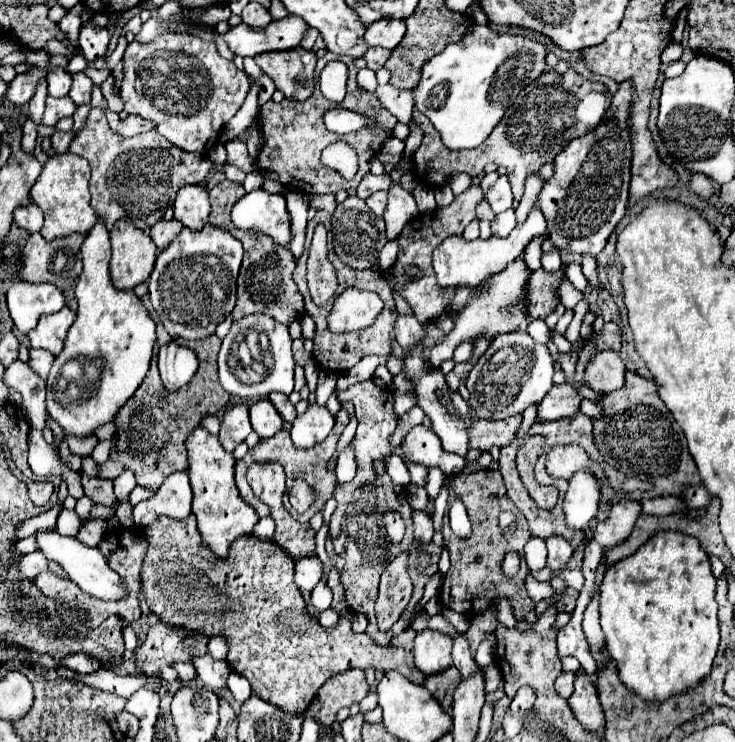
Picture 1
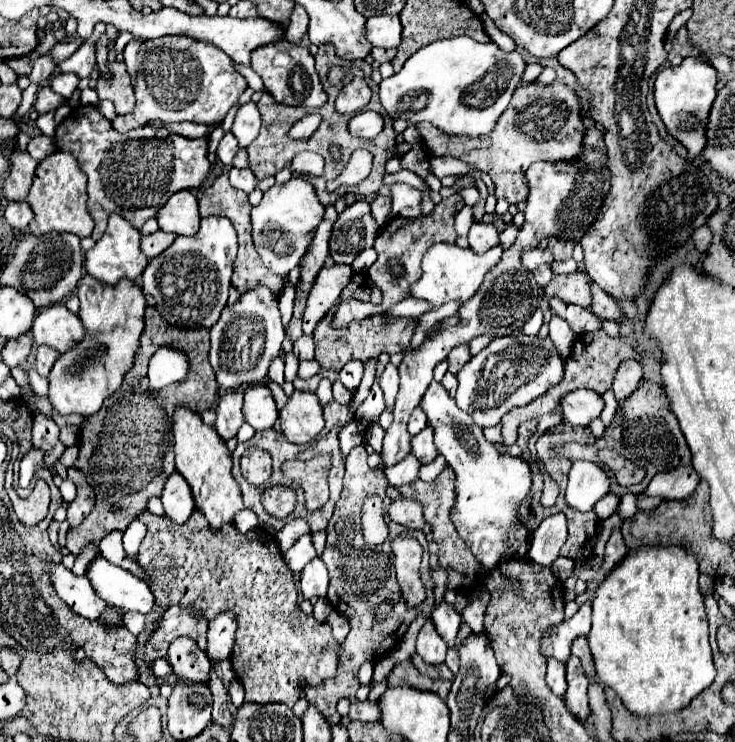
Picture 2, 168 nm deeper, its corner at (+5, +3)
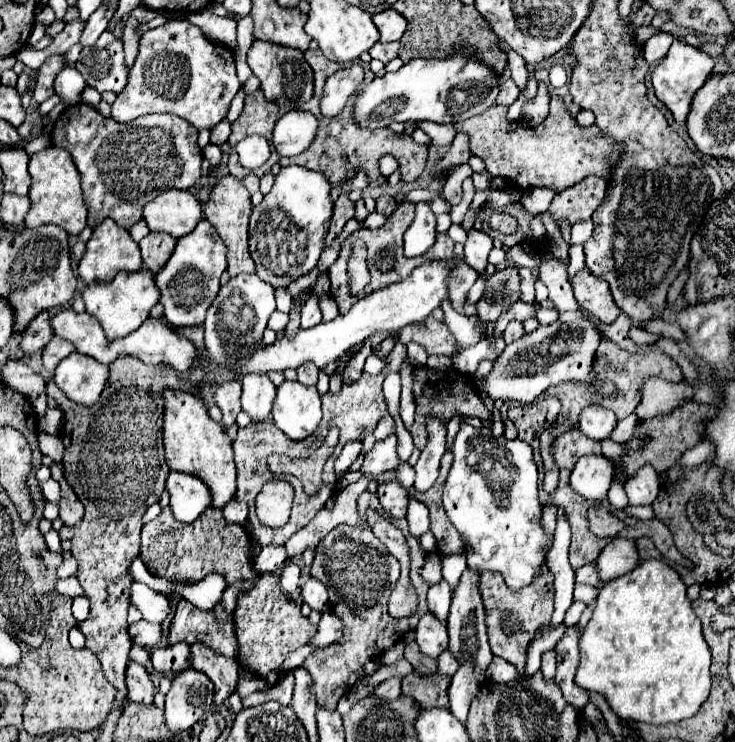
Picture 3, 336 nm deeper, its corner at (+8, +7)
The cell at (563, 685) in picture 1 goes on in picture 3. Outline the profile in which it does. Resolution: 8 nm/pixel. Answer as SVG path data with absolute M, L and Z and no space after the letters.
M547 651L543 653L543 663L541 663L541 671L543 671L543 677L547 681L555 679L555 669L557 669L557 659L555 659L555 651Z

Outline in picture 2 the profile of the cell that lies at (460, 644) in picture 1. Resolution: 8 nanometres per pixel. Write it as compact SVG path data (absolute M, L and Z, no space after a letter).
M442 601L442 603L434 609L434 613L432 613L432 621L434 621L440 637L448 643L448 647L452 647L452 645L454 645L454 639L456 639L456 635L458 635L458 627L460 627L460 623L462 623L460 613L458 613L452 605L448 605L446 601Z

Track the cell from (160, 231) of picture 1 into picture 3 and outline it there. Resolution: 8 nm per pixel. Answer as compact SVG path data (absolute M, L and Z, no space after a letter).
M149 233L141 243L141 255L143 255L143 263L147 269L151 269L153 273L157 273L165 263L167 259L171 257L173 249L175 249L175 243L177 239L167 235L167 233Z

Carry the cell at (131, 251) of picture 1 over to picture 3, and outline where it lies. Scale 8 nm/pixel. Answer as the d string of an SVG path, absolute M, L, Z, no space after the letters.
M105 219L103 225L99 225L93 231L91 239L87 241L87 249L85 249L83 259L79 261L77 273L85 283L91 283L91 281L111 281L117 275L117 271L139 271L139 269L145 269L141 261L139 245L131 239L125 227L117 225L111 219Z

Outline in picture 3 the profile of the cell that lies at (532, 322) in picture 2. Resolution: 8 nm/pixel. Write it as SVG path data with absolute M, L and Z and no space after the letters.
M513 319L513 321L509 321L507 329L503 331L503 337L505 337L505 341L507 341L507 343L511 343L511 341L519 339L519 337L521 337L523 333L525 333L525 327L523 327L523 321L517 321L517 319Z

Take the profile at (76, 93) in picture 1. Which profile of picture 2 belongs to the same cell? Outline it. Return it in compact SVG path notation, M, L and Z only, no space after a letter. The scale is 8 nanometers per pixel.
M96 23L92 35L82 43L82 47L68 59L64 59L62 63L58 63L58 69L60 71L72 71L72 73L78 73L80 79L88 77L90 71L94 69L94 49L96 49L96 43L100 41L100 37L104 35L106 31L106 25L104 23Z

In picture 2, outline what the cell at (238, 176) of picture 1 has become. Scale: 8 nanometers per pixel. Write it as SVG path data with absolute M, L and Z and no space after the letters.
M230 169L230 183L244 193L250 193L258 187L258 179L254 173L250 173L250 169Z

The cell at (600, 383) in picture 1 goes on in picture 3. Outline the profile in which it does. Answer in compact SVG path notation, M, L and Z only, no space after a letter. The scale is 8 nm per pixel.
M647 377L647 381L643 383L643 389L639 391L643 397L643 411L637 409L635 411L637 417L669 413L671 409L675 409L677 405L693 397L693 393L685 383L669 383L669 381L663 381L661 377Z

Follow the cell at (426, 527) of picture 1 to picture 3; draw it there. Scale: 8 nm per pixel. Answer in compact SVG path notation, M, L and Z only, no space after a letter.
M381 483L377 497L381 501L383 511L387 513L387 517L391 519L401 519L407 515L407 507L409 507L409 495L407 489L401 487L399 483Z

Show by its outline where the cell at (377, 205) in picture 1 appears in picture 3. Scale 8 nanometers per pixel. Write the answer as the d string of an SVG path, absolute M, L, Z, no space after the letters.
M385 195L385 197L379 197L379 199L377 199L377 213L383 213L383 215L391 217L391 213L393 213L395 209L397 209L397 205L395 205L395 199L393 199L393 197Z

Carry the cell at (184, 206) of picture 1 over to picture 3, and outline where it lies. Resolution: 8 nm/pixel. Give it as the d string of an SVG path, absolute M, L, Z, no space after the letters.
M169 189L145 205L143 219L151 231L165 231L173 237L183 237L199 223L201 205L189 191Z

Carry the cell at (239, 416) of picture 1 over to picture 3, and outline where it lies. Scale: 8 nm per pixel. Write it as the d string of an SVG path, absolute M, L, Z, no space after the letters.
M237 379L219 385L217 391L215 391L215 403L217 403L217 407L223 413L223 421L221 423L223 423L225 429L235 425L235 417L241 411L239 397L241 397L241 381L237 381Z

